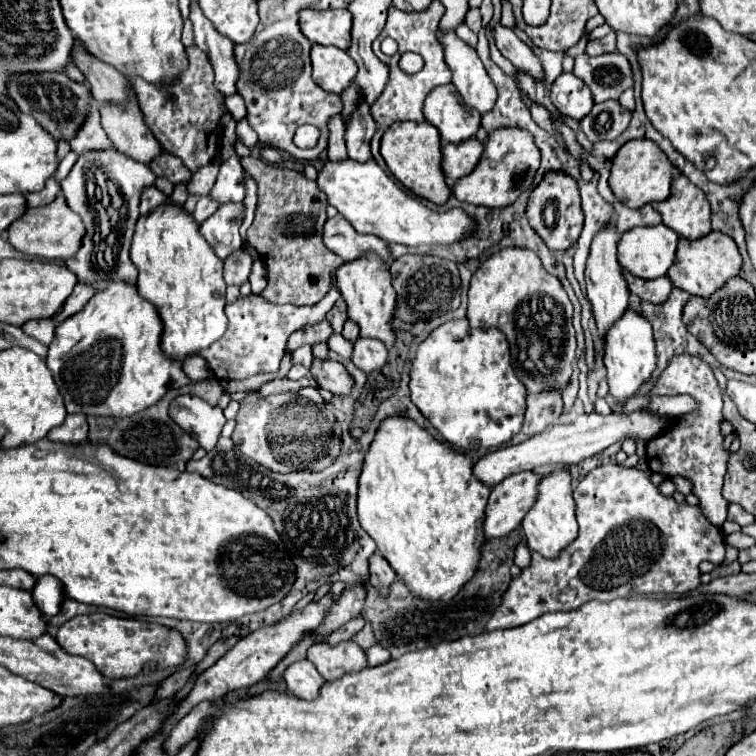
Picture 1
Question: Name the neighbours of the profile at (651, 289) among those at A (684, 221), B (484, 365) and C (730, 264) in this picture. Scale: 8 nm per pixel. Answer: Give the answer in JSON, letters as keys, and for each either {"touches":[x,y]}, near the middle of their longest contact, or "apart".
{"A":"apart","B":"apart","C":{"touches":[670,280]}}

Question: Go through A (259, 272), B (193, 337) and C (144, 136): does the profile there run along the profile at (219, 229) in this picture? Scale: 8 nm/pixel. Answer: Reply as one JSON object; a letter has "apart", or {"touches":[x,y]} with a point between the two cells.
{"A":"apart","B":{"touches":[209,244]},"C":"apart"}

